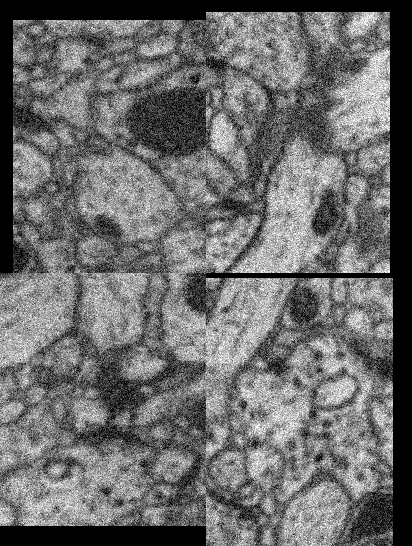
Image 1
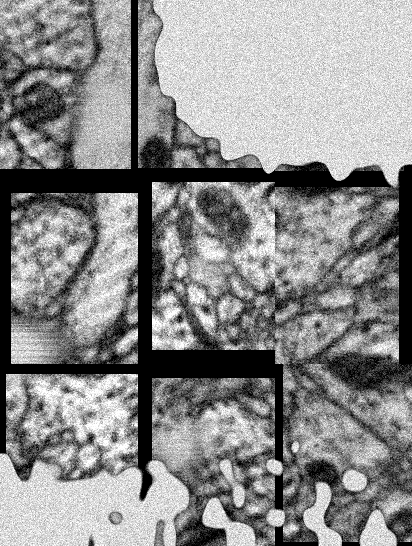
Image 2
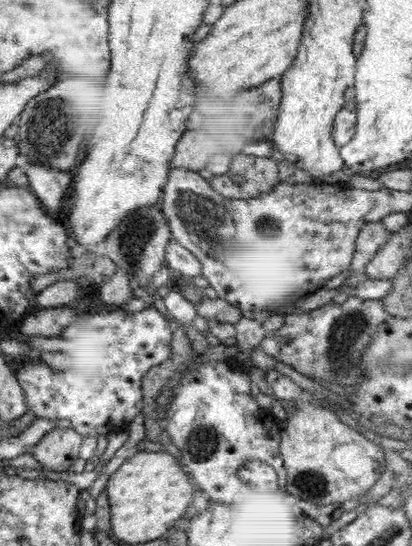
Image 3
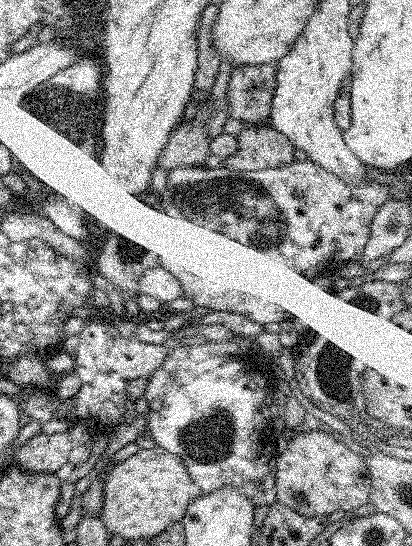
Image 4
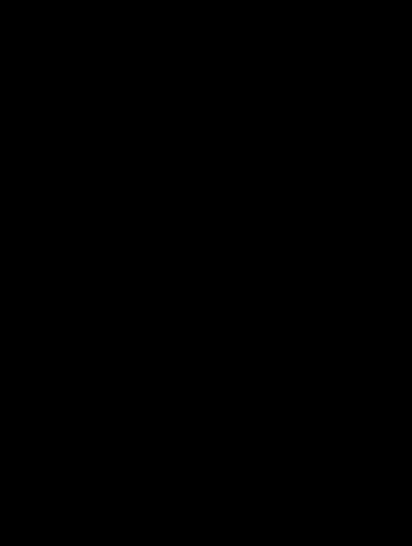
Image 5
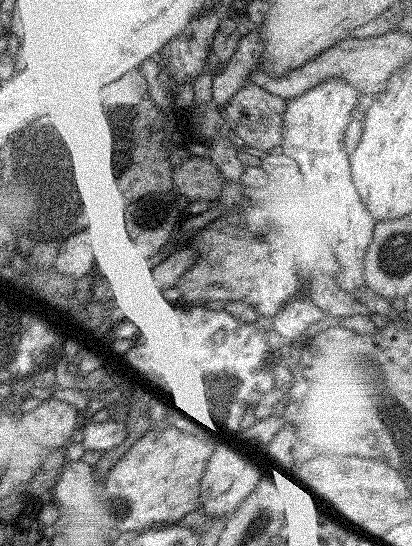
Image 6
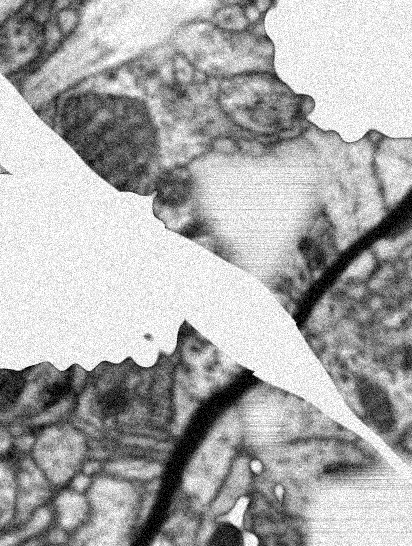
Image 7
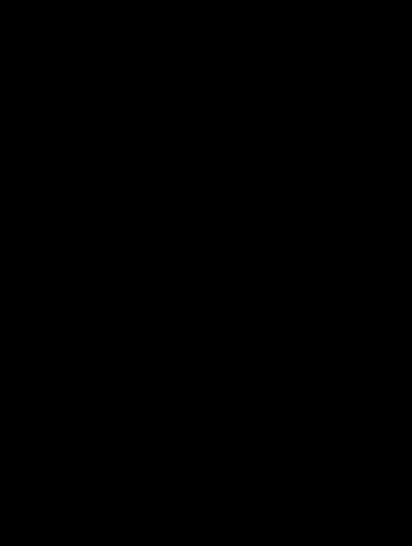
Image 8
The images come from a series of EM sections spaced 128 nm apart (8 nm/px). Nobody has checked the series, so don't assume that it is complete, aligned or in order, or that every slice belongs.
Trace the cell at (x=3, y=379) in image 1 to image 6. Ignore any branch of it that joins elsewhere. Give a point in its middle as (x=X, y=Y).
(x=197, y=181)

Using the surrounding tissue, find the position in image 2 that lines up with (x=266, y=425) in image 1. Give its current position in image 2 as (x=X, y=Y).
(x=93, y=425)

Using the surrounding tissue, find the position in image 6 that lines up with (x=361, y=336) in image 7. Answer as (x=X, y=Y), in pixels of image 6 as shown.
(x=380, y=369)

